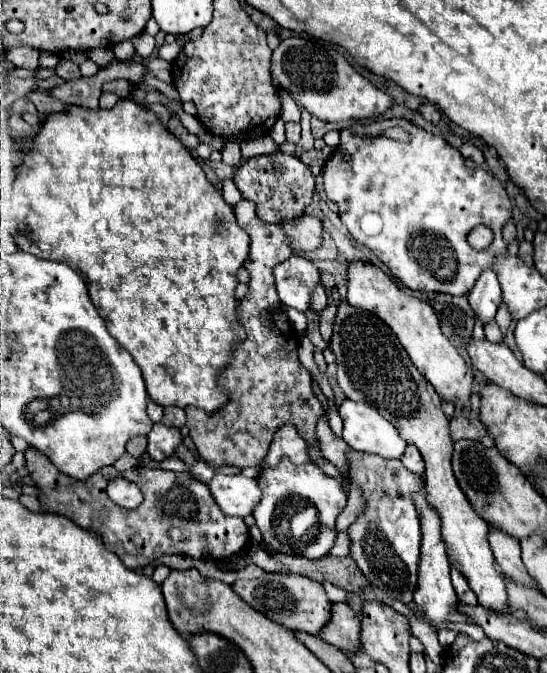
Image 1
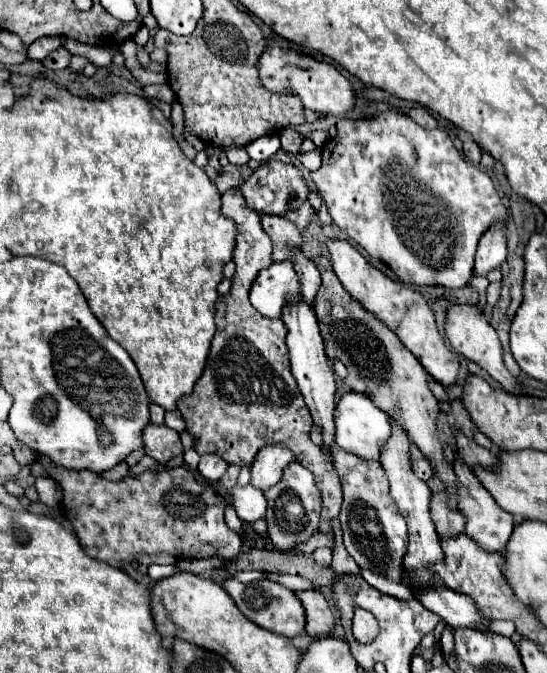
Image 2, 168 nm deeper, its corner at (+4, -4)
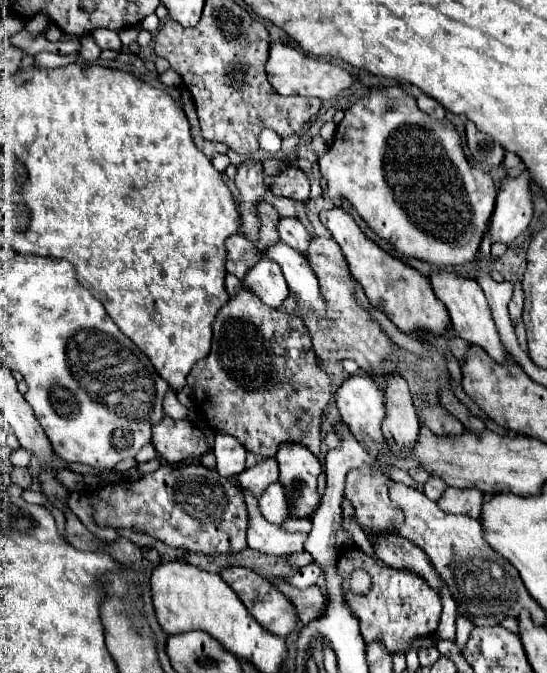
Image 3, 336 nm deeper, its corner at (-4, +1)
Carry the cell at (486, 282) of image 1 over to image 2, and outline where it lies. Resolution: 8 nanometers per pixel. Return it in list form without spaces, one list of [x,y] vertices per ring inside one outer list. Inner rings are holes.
[[[504,222],[504,226],[492,226],[488,234],[482,234],[476,252],[476,274],[486,276],[488,270],[500,266],[506,260],[506,230],[508,222]]]

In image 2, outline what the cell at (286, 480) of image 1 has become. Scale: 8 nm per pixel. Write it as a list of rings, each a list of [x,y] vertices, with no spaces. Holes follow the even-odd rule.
[[[290,462],[284,468],[282,480],[268,488],[264,492],[268,500],[268,512],[266,512],[266,522],[268,522],[268,538],[272,544],[280,550],[292,550],[296,544],[306,542],[312,534],[318,532],[320,526],[320,510],[322,510],[322,498],[320,492],[314,484],[314,474],[306,470],[300,462]]]

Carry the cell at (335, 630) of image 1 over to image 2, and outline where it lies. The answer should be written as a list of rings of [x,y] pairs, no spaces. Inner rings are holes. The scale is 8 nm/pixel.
[[[300,590],[294,594],[306,612],[306,634],[312,638],[328,636],[334,628],[334,616],[326,598],[318,590]]]

